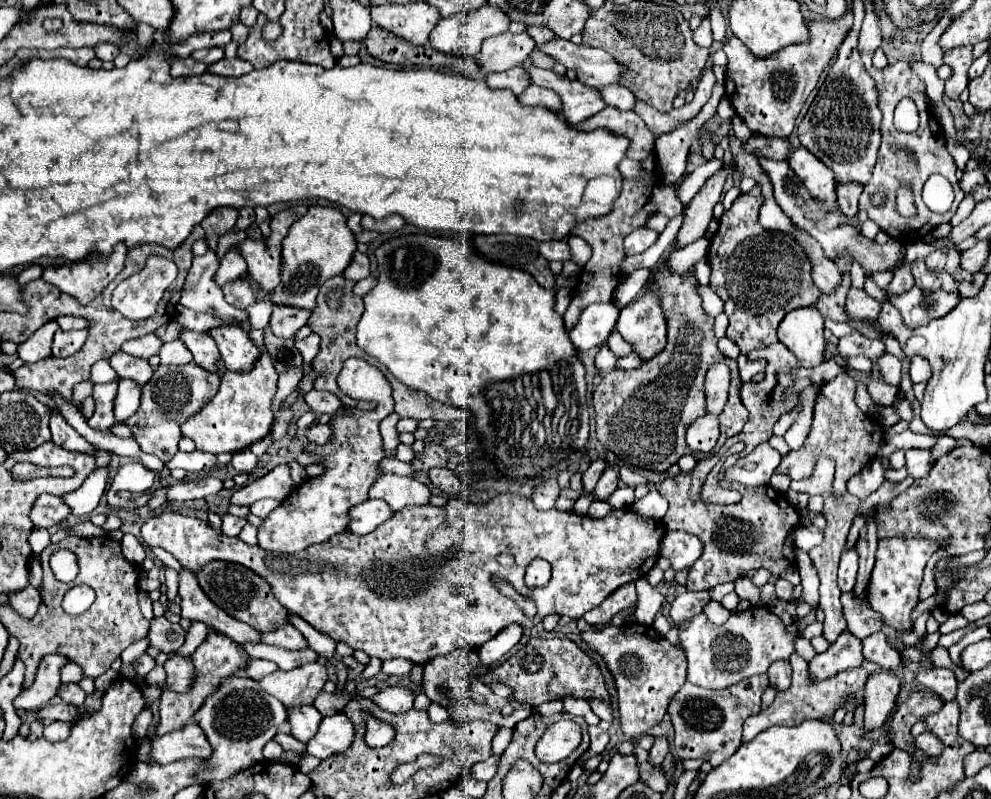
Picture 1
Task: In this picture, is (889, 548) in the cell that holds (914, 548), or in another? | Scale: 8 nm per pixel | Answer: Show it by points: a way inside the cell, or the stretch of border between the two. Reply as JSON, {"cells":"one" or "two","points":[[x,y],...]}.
{"cells":"one","points":[[907,557]]}

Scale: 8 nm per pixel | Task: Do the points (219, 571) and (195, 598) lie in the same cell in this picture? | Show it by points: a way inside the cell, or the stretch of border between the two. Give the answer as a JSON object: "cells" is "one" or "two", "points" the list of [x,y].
{"cells":"two","points":[[197,578],[201,589],[203,589],[207,597],[215,605],[224,609],[231,617],[247,623],[247,625],[261,632]]}

